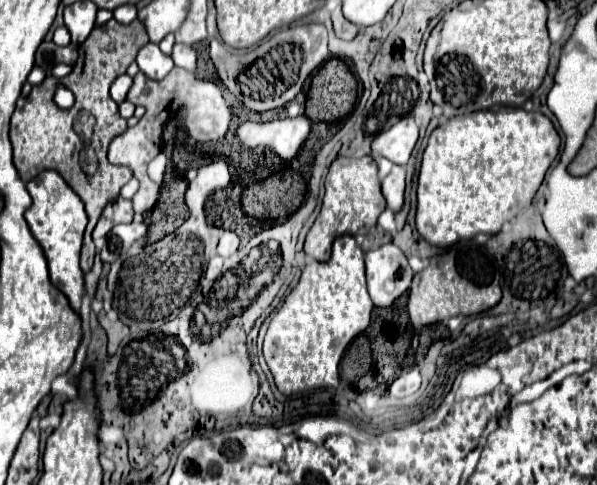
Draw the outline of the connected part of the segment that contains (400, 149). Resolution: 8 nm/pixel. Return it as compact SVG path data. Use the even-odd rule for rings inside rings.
M406 116L402 118L402 122L396 122L390 130L382 132L372 142L372 150L388 158L390 162L404 166L410 160L416 140L418 140L418 126L410 116Z

